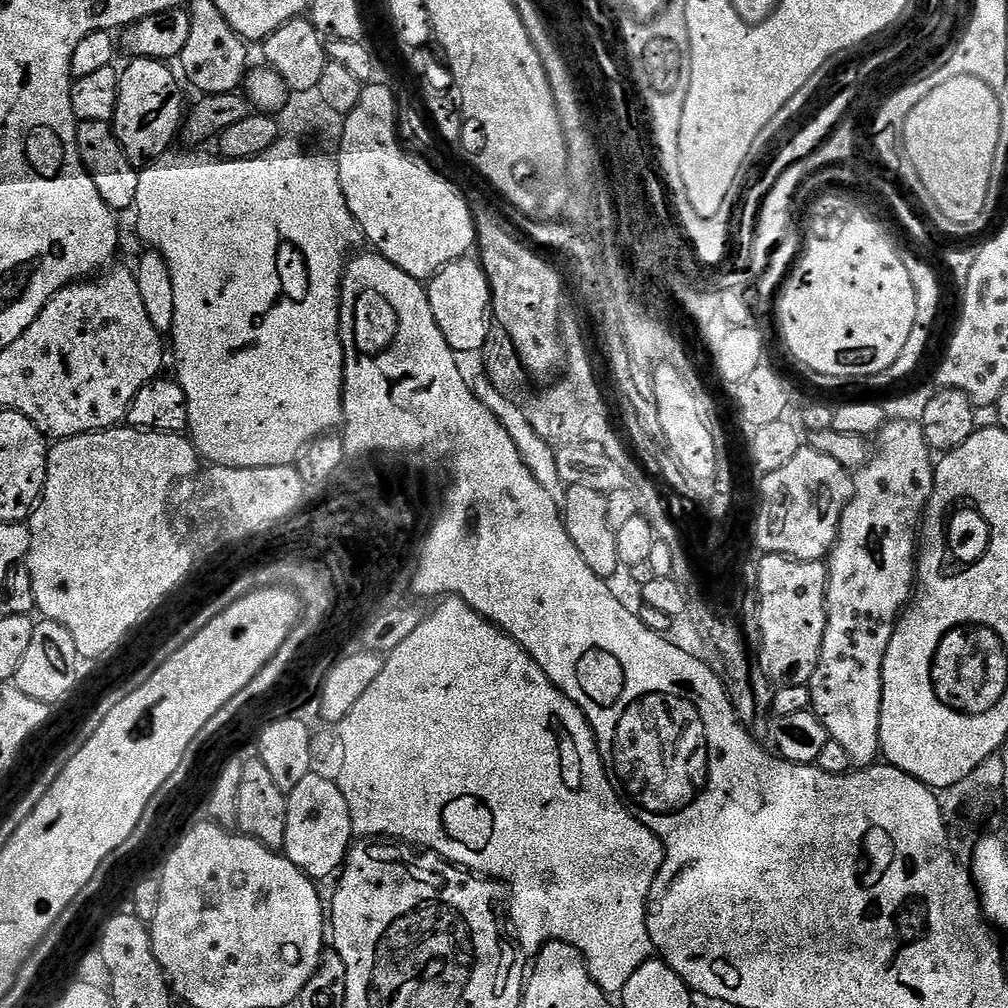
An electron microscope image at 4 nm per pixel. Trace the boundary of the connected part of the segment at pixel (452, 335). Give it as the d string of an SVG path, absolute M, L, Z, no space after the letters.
M472 258L450 262L427 281L426 291L430 310L434 310L434 322L438 322L438 330L442 330L442 338L446 338L453 352L480 352L494 324L492 291L482 265Z

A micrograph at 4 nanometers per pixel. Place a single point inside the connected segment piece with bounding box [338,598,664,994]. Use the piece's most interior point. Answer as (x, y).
(462, 747)

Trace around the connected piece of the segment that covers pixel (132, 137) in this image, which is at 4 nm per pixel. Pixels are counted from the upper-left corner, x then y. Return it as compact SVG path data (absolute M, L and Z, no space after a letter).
M136 58L131 62L133 64L128 69L120 72L118 106L110 123L126 158L130 158L132 164L143 166L161 159L171 149L168 147L175 142L176 136L178 140L186 115L186 104L184 108L181 81L175 71L172 73L168 69L169 65L165 61Z

